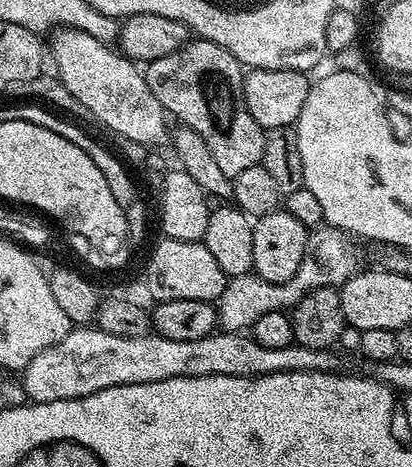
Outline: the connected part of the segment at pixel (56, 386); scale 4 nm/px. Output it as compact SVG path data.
M73 328L67 337L59 340L59 344L43 348L43 352L25 366L23 385L29 402L54 402L91 396L95 392L103 392L103 388L151 384L179 376L254 378L275 372L333 372L338 369L333 353L332 349L316 350L296 344L287 348L263 348L263 344L245 332L214 332L203 340L167 340L156 332L128 338L113 336L98 328Z

